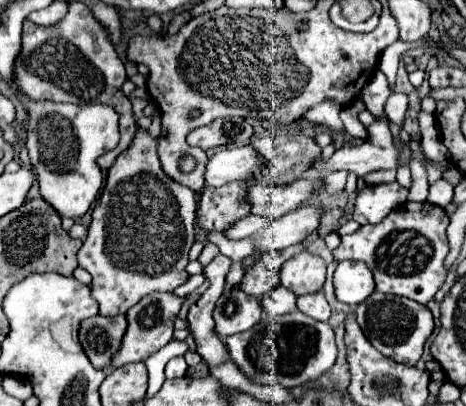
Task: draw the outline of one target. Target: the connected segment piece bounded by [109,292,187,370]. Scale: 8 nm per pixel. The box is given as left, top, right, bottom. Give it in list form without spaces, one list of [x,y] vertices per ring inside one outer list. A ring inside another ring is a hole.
[[[153,292],[153,294],[147,294],[145,298],[141,298],[129,312],[127,312],[127,322],[129,322],[129,328],[127,328],[127,334],[123,338],[123,344],[121,344],[121,350],[119,354],[115,354],[115,362],[111,362],[111,368],[119,368],[123,364],[129,364],[129,362],[145,362],[153,352],[157,352],[159,348],[163,348],[167,342],[171,342],[173,338],[173,322],[183,306],[187,298],[185,296],[177,296],[173,292]]]

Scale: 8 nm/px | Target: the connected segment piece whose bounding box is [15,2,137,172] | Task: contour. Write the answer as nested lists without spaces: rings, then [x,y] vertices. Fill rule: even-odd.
[[[71,2],[65,20],[55,24],[55,26],[45,28],[45,26],[37,26],[37,24],[25,20],[25,24],[23,24],[23,50],[19,54],[19,62],[15,64],[15,82],[17,82],[19,90],[23,90],[29,98],[35,98],[35,100],[55,100],[55,102],[73,102],[73,104],[93,102],[93,104],[115,106],[115,110],[119,114],[121,140],[119,140],[119,146],[115,150],[111,150],[99,158],[99,166],[103,172],[109,170],[111,164],[115,162],[115,158],[131,146],[131,142],[135,138],[135,130],[137,130],[129,100],[121,94],[121,84],[125,82],[125,78],[127,78],[125,68],[113,68],[111,42],[109,42],[109,34],[105,30],[105,26],[101,26],[101,22],[95,20],[91,10],[83,2]]]

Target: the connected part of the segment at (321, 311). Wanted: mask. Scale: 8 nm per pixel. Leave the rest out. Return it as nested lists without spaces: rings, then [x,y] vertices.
[[[323,290],[315,292],[315,294],[303,294],[297,298],[297,308],[315,318],[315,320],[329,320],[329,314],[331,314],[331,308],[323,296]]]

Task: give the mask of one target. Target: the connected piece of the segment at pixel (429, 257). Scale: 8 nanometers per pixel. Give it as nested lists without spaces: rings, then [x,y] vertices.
[[[405,202],[391,210],[379,224],[361,226],[353,234],[341,236],[341,246],[333,256],[335,260],[363,260],[373,272],[379,292],[407,296],[419,304],[427,304],[447,278],[447,218],[449,216],[443,208],[429,202]]]

